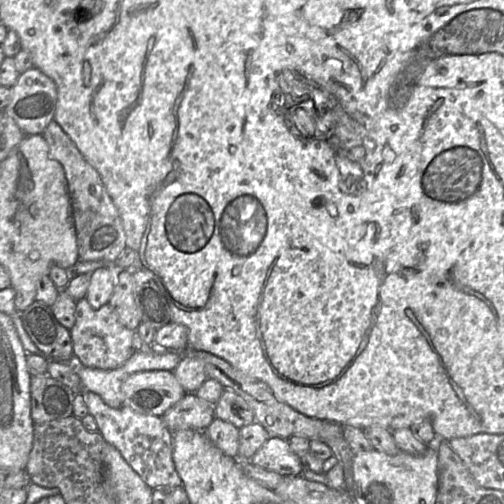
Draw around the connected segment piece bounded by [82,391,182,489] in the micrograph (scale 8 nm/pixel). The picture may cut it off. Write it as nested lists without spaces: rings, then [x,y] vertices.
[[[89,391],[82,393],[89,414],[95,418],[98,431],[105,441],[120,451],[127,463],[150,488],[182,486],[182,479],[173,461],[173,432],[161,416],[138,413],[125,405],[112,408],[98,394]]]

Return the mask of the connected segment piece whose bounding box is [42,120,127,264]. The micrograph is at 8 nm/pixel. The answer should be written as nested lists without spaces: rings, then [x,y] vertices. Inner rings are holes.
[[[54,120],[43,131],[50,155],[64,168],[73,210],[78,246],[78,260],[114,264],[126,246],[126,234],[119,211],[108,194],[100,174],[91,166],[74,142]]]

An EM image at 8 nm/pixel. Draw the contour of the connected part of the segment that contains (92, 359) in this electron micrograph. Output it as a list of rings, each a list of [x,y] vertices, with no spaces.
[[[84,297],[76,302],[75,324],[69,330],[74,356],[86,367],[112,370],[121,367],[136,350],[132,345],[134,330],[126,328],[113,307],[106,303],[94,309]]]

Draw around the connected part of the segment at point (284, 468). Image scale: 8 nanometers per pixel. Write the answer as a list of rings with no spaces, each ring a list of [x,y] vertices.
[[[270,436],[249,461],[282,476],[299,476],[305,470],[301,458],[290,448],[288,439],[278,436]]]

